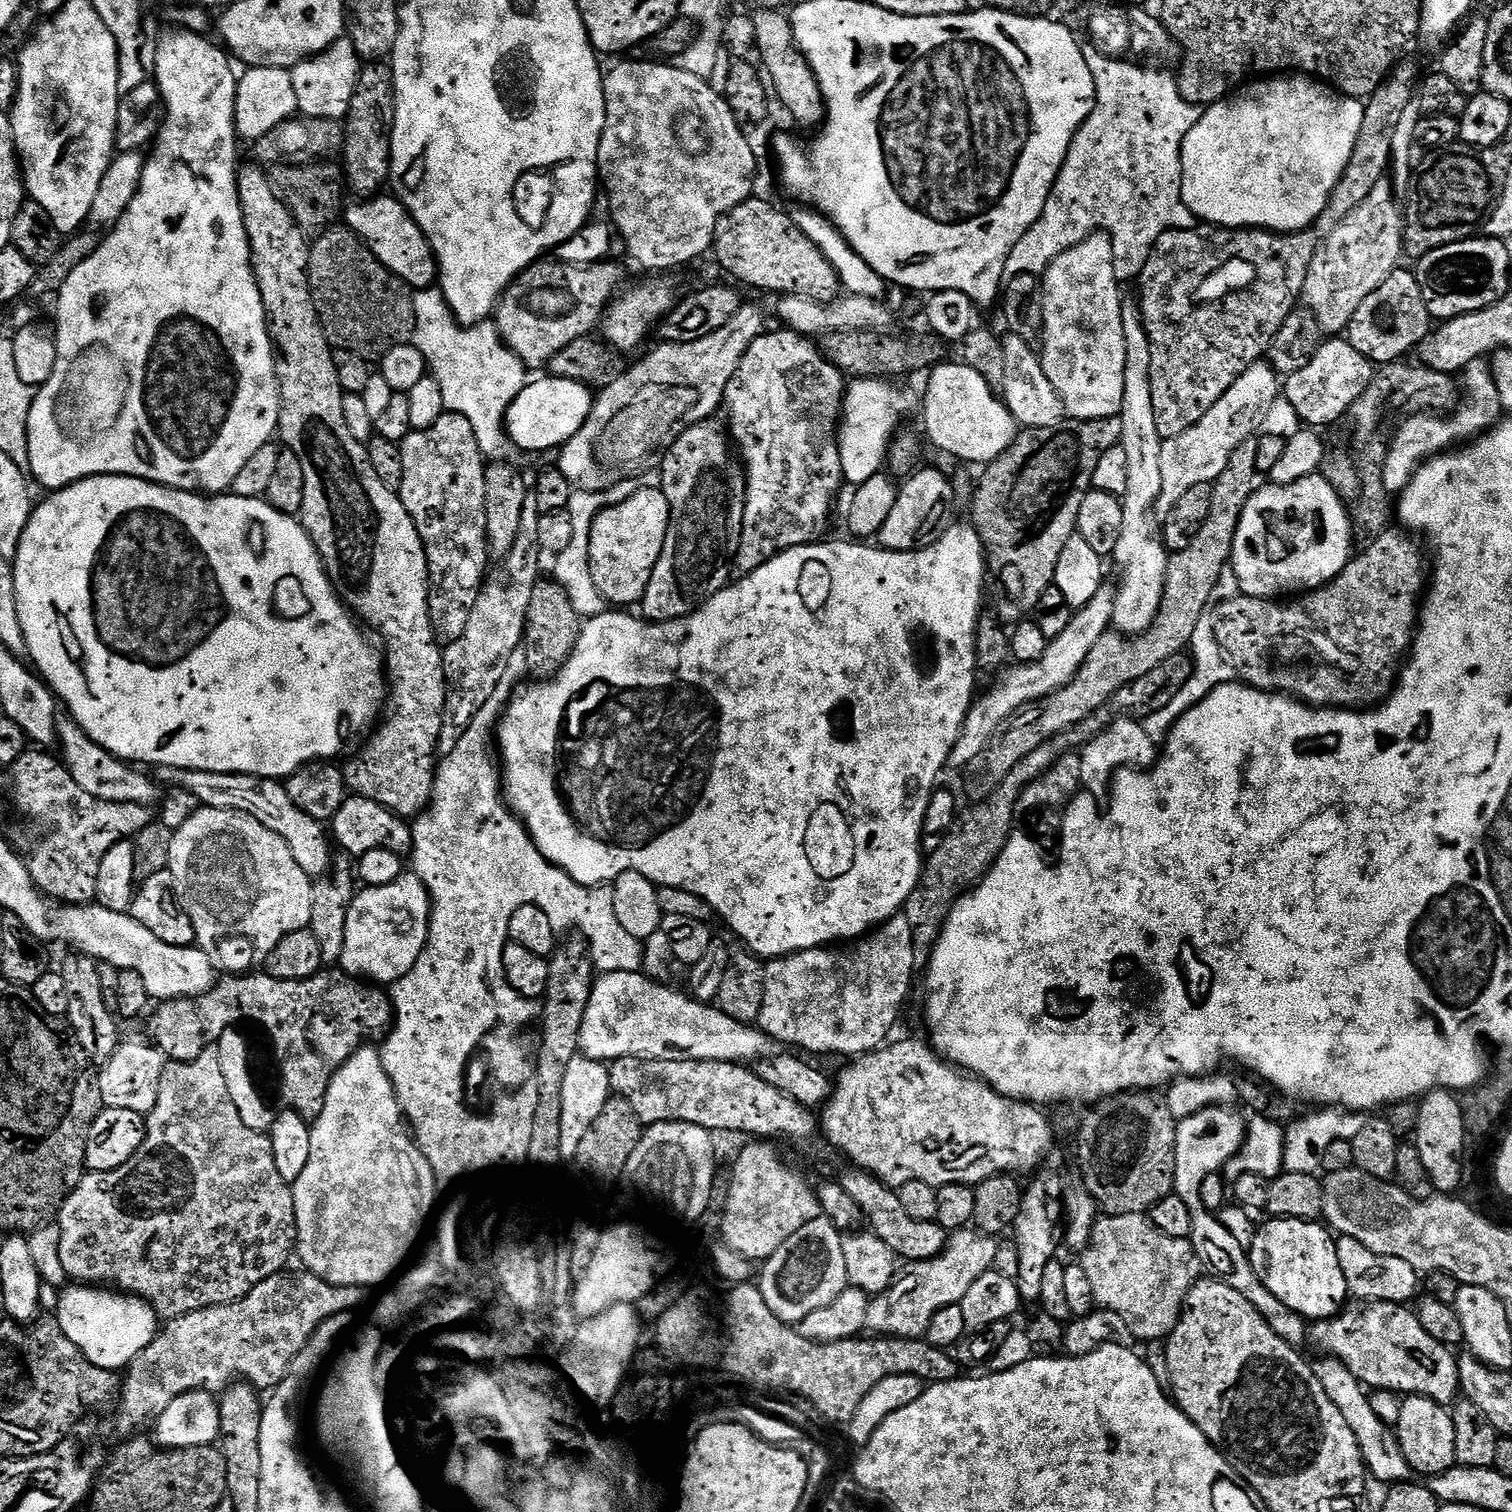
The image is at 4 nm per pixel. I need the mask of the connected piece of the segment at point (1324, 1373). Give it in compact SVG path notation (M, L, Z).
M1320 1358L1315 1361L1316 1377L1322 1382L1322 1390L1330 1397L1330 1402L1342 1410L1342 1418L1346 1418L1346 1426L1354 1430L1354 1438L1358 1438L1360 1453L1364 1459L1364 1467L1370 1473L1371 1479L1381 1480L1383 1484L1395 1486L1407 1481L1410 1469L1406 1462L1406 1454L1402 1454L1402 1446L1398 1442L1395 1431L1380 1421L1372 1400L1368 1397L1369 1389L1351 1373L1342 1360L1335 1358Z

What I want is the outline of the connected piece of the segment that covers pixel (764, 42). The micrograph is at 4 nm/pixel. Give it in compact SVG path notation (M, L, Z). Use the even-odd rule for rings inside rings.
M764 9L751 13L756 35L756 52L760 56L759 63L766 69L766 74L772 78L770 88L781 100L783 111L794 117L797 125L812 124L815 120L823 121L826 116L826 105L820 84L808 64L808 59L801 54L798 42L794 38L792 21L783 11ZM768 67L768 72L767 68ZM776 91L776 92L775 92Z

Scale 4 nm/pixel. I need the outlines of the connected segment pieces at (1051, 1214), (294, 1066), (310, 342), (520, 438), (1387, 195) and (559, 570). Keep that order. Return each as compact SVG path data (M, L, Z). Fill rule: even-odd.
M1045 1167L1037 1171L1027 1181L1022 1210L1018 1210L1018 1218L1014 1235L1016 1235L1016 1272L1014 1279L1020 1299L1025 1305L1035 1305L1042 1294L1042 1278L1046 1275L1046 1266L1057 1259L1062 1237L1066 1232L1066 1193L1069 1191L1064 1176L1056 1168ZM1045 1171L1045 1172L1044 1172ZM1068 1188L1068 1189L1067 1189ZM1065 1191L1065 1192L1064 1192Z
M321 970L316 975L306 978L305 980L279 980L273 976L267 974L228 974L223 978L217 979L216 983L212 985L212 988L208 992L204 992L200 996L183 996L177 1000L166 1000L157 1003L155 1007L151 1009L148 1020L148 1036L147 1039L151 1041L155 1047L159 1048L164 1053L165 1057L172 1062L181 1062L193 1060L198 1058L200 1052L204 1052L207 1048L213 1047L219 1041L220 1035L224 1033L230 1027L233 1027L237 1022L245 1016L248 1020L253 1020L256 1024L261 1024L266 1031L272 1035L272 1044L274 1047L274 1055L278 1057L280 1063L283 1065L283 1069L278 1073L278 1080L280 1080L280 1096L284 1099L282 1102L284 1108L293 1108L294 1111L300 1113L300 1117L306 1121L314 1121L318 1118L318 1114L322 1110L324 1105L324 1099L328 1093L328 1083L334 1078L334 1074L340 1067L347 1062L357 1050L362 1047L365 1042L371 1036L377 1036L377 1038L383 1037L385 1033L391 1029L394 1023L394 1013L392 1010L392 998L391 995L383 987L377 986L372 982L365 982L363 979L350 976L343 970Z
M248 164L245 168L243 165L239 169L236 185L248 245L252 251L252 269L256 275L258 290L262 294L264 313L268 316L268 331L272 333L272 342L278 353L278 436L279 439L284 439L285 449L298 454L302 462L302 474L306 477L306 495L302 498L302 510L298 519L314 542L320 561L324 563L324 571L332 581L337 596L357 617L364 616L363 623L369 629L372 627L384 639L382 659L386 665L386 715L379 721L375 729L377 732L365 742L360 757L342 764L344 782L355 795L370 798L370 802L378 802L378 806L386 806L386 810L390 810L394 815L415 818L432 800L438 763L436 747L442 734L444 707L448 701L448 684L444 680L444 654L435 640L434 630L431 629L426 550L416 523L410 518L399 495L393 489L387 488L382 478L378 478L374 466L370 466L366 445L358 442L358 438L354 438L354 434L350 434L346 427L346 417L342 415L342 402L346 394L338 382L338 370L334 370L334 349L328 343L310 294L310 244L304 229L292 217L292 211L277 192L271 175L267 171L264 173L258 165Z
M545 375L545 380L528 382L509 407L506 427L509 438L522 450L545 454L567 444L586 422L592 409L593 389L566 378Z
M1391 179L1380 180L1378 186L1374 186L1374 190L1366 194L1366 202L1362 202L1353 212L1346 214L1314 254L1310 270L1306 274L1302 304L1320 323L1325 333L1343 333L1350 318L1354 318L1354 310L1358 310L1358 306L1362 306L1362 302L1366 302L1366 298L1374 294L1374 290L1378 290L1378 286L1382 286L1382 282L1386 282L1386 278L1390 278L1390 274L1396 271L1401 263L1406 216L1402 211L1401 201L1400 204L1398 201L1400 200L1392 187Z
M625 482L608 488L604 492L582 492L573 491L570 502L568 503L567 512L570 514L570 522L574 526L574 535L571 541L566 545L566 550L562 550L562 554L555 557L556 573L554 579L557 584L561 584L566 590L566 594L570 598L570 602L574 606L574 610L581 614L587 613L592 616L600 616L609 611L610 605L608 600L598 590L598 586L594 586L594 574L590 574L590 530L594 518L603 508L610 508L614 504L621 504L627 496L633 496L636 492L637 485L632 482Z

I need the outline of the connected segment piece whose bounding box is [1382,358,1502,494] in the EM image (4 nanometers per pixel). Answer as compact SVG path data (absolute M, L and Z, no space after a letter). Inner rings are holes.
M1481 358L1470 362L1462 373L1462 395L1459 404L1448 415L1417 414L1408 417L1397 427L1392 443L1388 446L1386 462L1382 470L1382 482L1390 494L1403 492L1412 481L1412 476L1420 469L1421 464L1453 446L1463 445L1482 432L1488 431L1501 419L1502 409L1498 398L1498 386L1492 373L1492 365ZM1464 379L1464 380L1463 380Z

